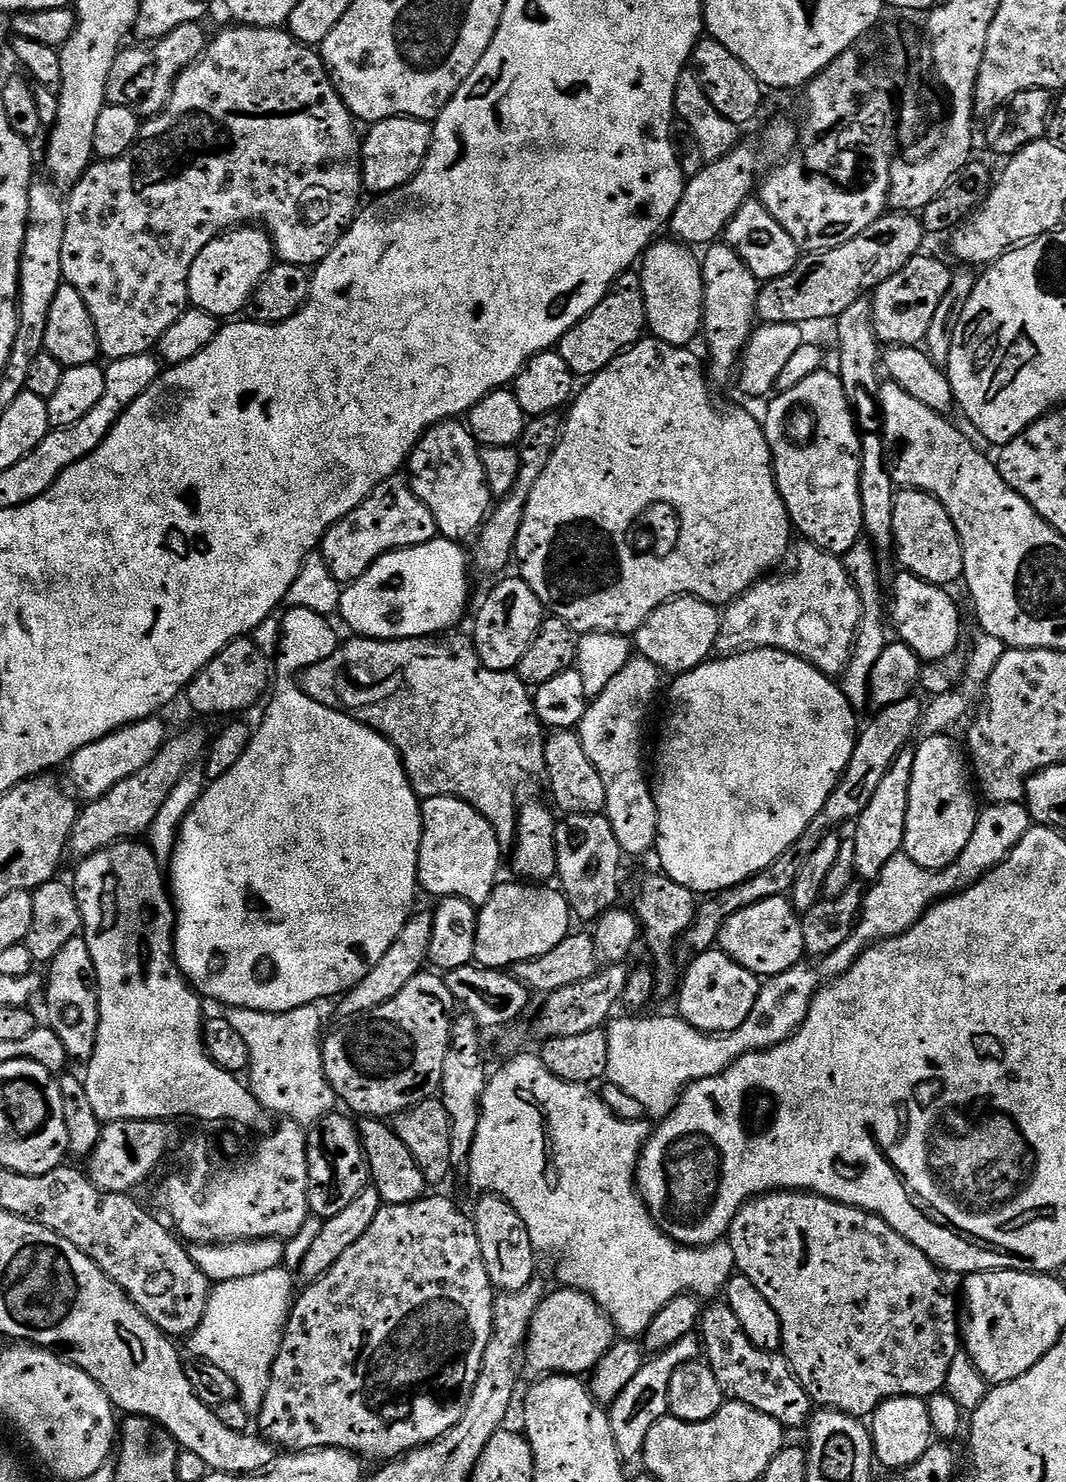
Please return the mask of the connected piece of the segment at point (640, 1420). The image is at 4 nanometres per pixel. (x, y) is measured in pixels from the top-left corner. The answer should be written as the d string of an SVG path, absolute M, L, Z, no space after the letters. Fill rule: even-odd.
M693 1334L686 1338L678 1338L674 1346L666 1351L653 1355L630 1378L630 1386L622 1390L620 1397L610 1406L608 1417L610 1418L610 1430L614 1430L614 1442L618 1446L618 1454L621 1460L631 1462L639 1457L646 1446L648 1431L664 1416L669 1415L668 1395L670 1394L670 1378L674 1378L674 1372L687 1364L697 1363L702 1356L702 1341L699 1335Z

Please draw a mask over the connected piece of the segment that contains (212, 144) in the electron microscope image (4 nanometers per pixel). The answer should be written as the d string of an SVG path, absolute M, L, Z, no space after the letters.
M231 26L232 28L224 28L217 36L213 35L209 39L204 55L200 57L196 63L185 68L181 72L180 77L176 79L176 85L172 87L172 96L168 99L168 105L163 110L162 115L153 116L141 127L140 139L133 144L132 149L124 156L119 156L116 160L101 160L93 163L91 168L87 168L84 172L84 177L66 196L66 234L62 238L62 274L64 275L64 283L74 286L74 290L78 290L78 294L82 294L82 302L86 302L86 310L90 310L90 318L94 318L94 326L98 334L98 342L100 343L100 355L107 358L109 361L121 360L122 358L130 358L131 356L143 356L151 353L157 347L162 338L162 334L166 334L166 330L170 330L170 326L174 326L174 322L178 322L178 318L183 312L188 311L190 301L188 298L188 279L190 278L190 266L194 266L194 258L198 258L198 254L202 254L202 250L206 245L216 239L218 236L224 235L229 230L235 230L241 226L256 225L264 229L272 238L272 247L275 255L286 264L303 264L305 266L315 266L321 264L328 255L330 250L334 250L334 246L338 246L341 236L348 231L349 224L356 219L358 209L361 207L362 199L360 200L360 192L362 193L362 177L360 174L360 150L362 147L361 137L356 137L357 125L354 123L354 117L344 104L344 100L338 94L338 90L332 85L332 79L328 73L328 67L324 64L324 57L315 47L307 44L299 44L288 31L283 27L279 28L250 28L247 26Z

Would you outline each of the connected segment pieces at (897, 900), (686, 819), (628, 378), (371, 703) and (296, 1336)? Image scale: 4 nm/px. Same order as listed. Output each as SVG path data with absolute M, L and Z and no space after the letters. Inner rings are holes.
M994 804L985 807L985 809L985 812L983 809L977 815L974 834L970 838L966 850L962 850L959 858L948 868L931 872L929 868L920 868L918 862L914 862L903 854L890 858L890 862L886 862L882 874L865 891L864 907L860 909L860 919L856 921L856 928L850 934L850 938L846 938L846 942L842 942L842 946L838 946L838 950L834 950L828 956L821 957L817 963L820 965L817 968L807 968L807 963L801 962L782 974L765 979L758 998L754 1002L754 1010L750 1010L746 1022L742 1022L742 1026L738 1026L738 1030L723 1034L700 1032L685 1020L681 1020L676 1014L652 1016L649 1020L640 1020L644 1018L633 1018L631 1015L624 1014L621 1020L619 1018L613 1019L606 1028L610 1042L610 1055L606 1058L607 1083L618 1086L618 1090L624 1091L625 1094L630 1094L630 1098L636 1099L642 1105L645 1117L651 1118L653 1116L653 1121L659 1122L675 1110L684 1089L702 1079L710 1079L712 1076L722 1074L738 1058L742 1058L746 1054L765 1052L767 1048L773 1048L776 1044L781 1044L784 1040L791 1038L804 1024L808 1008L825 982L831 982L836 977L841 976L843 972L850 970L858 957L867 948L871 948L873 944L901 936L906 930L913 928L937 901L964 891L971 884L975 884L985 873L999 867L1015 850L1029 828L1033 827L1032 817L1028 815L1028 809L1024 804Z
M753 648L735 654L725 655L723 658L712 658L707 662L692 669L691 672L681 672L675 677L676 680L672 684L672 689L668 692L668 721L664 724L664 733L660 736L660 749L656 752L656 784L654 780L654 795L656 798L656 813L658 814L658 834L656 835L655 855L660 855L660 864L663 875L669 876L674 882L678 882L682 886L686 886L697 894L719 894L725 892L728 888L733 888L735 884L741 884L743 880L750 879L751 876L757 876L759 872L764 872L774 863L782 853L788 848L792 848L798 842L798 838L802 838L802 834L806 830L806 826L810 826L810 822L814 822L814 818L822 810L822 806L826 806L826 802L830 798L830 794L836 789L836 783L840 781L848 764L851 762L852 752L855 750L858 727L856 728L857 713L853 711L846 694L843 693L841 685L837 683L833 677L827 676L824 672L820 672L810 662L806 662L802 658L798 658L789 652L783 652L781 648Z
M642 338L617 360L610 362L610 366L591 377L585 383L588 385L581 392L579 389L578 395L571 401L567 409L568 421L562 424L554 458L550 458L542 478L534 482L534 490L530 490L514 553L515 563L520 563L518 576L527 582L534 594L538 594L545 609L555 619L569 624L577 634L635 634L646 618L658 610L658 606L677 596L694 596L707 604L727 606L744 595L757 581L775 573L779 569L776 567L787 558L792 548L792 520L788 517L782 494L776 485L776 473L772 471L772 451L766 442L763 423L757 417L755 420L744 408L719 408L716 405L709 373L705 365L704 368L700 365L699 358L692 350L688 346L675 348L655 338Z
M448 634L443 638L421 638L419 640L352 638L349 644L348 641L341 643L340 647L334 650L334 654L330 654L330 658L304 669L302 691L314 702L335 712L345 712L348 716L353 716L360 724L366 724L375 732L385 736L399 752L400 761L404 763L404 772L408 775L410 786L416 792L417 797L429 800L435 796L456 796L460 800L464 800L470 806L474 806L474 810L478 810L482 814L482 818L486 818L486 822L490 822L501 849L508 850L516 843L516 823L520 817L522 801L525 799L523 796L535 786L539 776L541 779L545 775L544 741L546 729L536 713L536 701L530 695L529 685L523 684L515 671L495 672L490 670L480 661L480 656L476 653L476 645L469 637L467 640L464 636L452 635L456 634Z
M432 1194L425 1195L423 1200L415 1200L413 1204L384 1204L378 1214L374 1214L370 1230L366 1230L366 1234L362 1234L362 1238L358 1238L358 1242L354 1242L354 1246L350 1246L350 1250L346 1250L334 1266L330 1266L325 1276L311 1281L305 1288L308 1289L295 1297L280 1349L274 1358L266 1398L258 1413L258 1432L263 1439L288 1452L305 1452L308 1448L341 1448L364 1462L391 1462L421 1448L423 1444L442 1438L459 1422L482 1370L482 1356L486 1354L486 1344L490 1342L494 1326L497 1297L490 1274L486 1274L482 1246L478 1246L476 1225L469 1213L467 1216L454 1201Z

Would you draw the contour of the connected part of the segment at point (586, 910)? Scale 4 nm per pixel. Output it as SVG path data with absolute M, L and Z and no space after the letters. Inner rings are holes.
M586 814L585 816L564 816L556 826L556 876L560 880L559 887L568 898L568 907L575 919L595 922L606 912L617 907L616 899L620 896L620 860L622 853L618 846L618 838L614 838L614 830L610 826L607 815Z

